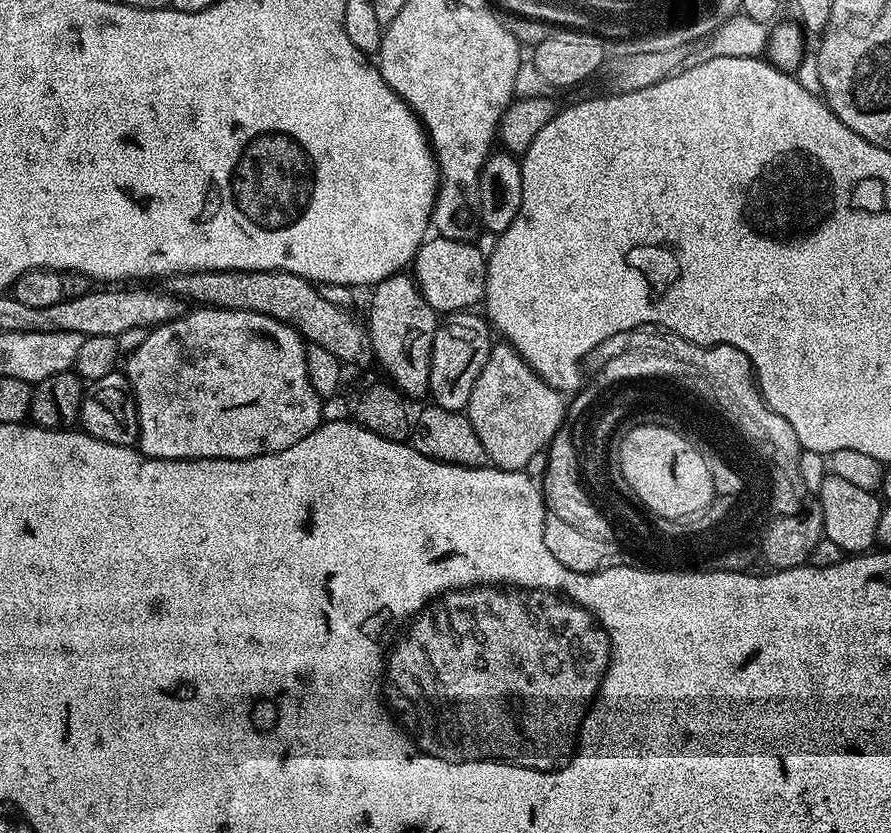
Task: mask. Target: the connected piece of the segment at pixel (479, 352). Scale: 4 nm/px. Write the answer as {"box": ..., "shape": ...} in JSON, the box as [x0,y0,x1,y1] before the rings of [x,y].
{"box":[428,310,494,412],"shape":[[[472,310],[451,313],[445,319],[448,321],[445,324],[443,321],[434,334],[428,396],[431,403],[437,404],[440,408],[464,412],[470,402],[470,394],[474,394],[474,382],[478,382],[478,374],[482,374],[482,366],[486,366],[490,358],[494,332],[489,321],[483,315],[480,317],[475,316],[476,314]]]}

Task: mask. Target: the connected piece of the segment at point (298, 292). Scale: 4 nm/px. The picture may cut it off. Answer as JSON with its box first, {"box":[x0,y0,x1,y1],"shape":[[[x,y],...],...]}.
{"box":[166,270,374,365],"shape":[[[198,270],[167,277],[166,288],[179,300],[194,306],[233,308],[243,312],[266,314],[270,318],[280,320],[296,329],[309,345],[317,344],[322,346],[322,350],[330,350],[330,354],[334,354],[334,358],[338,358],[341,365],[368,364],[374,360],[372,336],[368,333],[367,323],[361,317],[359,320],[352,310],[322,298],[319,287],[298,274],[290,274],[286,270]]]}

